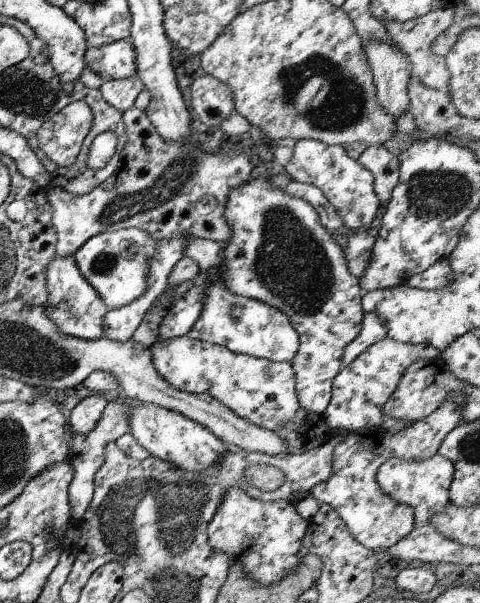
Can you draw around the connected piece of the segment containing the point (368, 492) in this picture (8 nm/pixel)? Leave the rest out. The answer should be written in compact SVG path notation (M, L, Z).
M449 392L429 415L407 424L398 432L385 431L380 425L347 431L333 446L331 475L316 483L309 493L319 504L329 504L363 547L370 550L388 548L414 528L413 512L409 506L394 502L382 493L375 481L377 468L388 459L424 460L433 457L445 435L461 423L463 401L459 392Z

